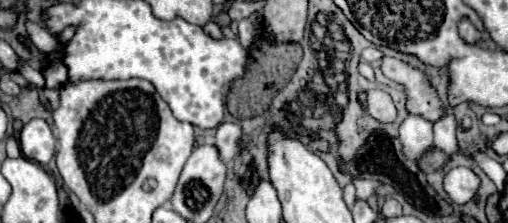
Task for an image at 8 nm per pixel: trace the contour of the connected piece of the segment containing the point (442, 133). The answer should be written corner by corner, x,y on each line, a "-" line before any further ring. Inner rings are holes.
448,113
446,117
440,119
440,125
434,125
434,143
440,151
452,155
458,151
456,145
456,135
454,135
454,127
456,127
456,117
452,113

